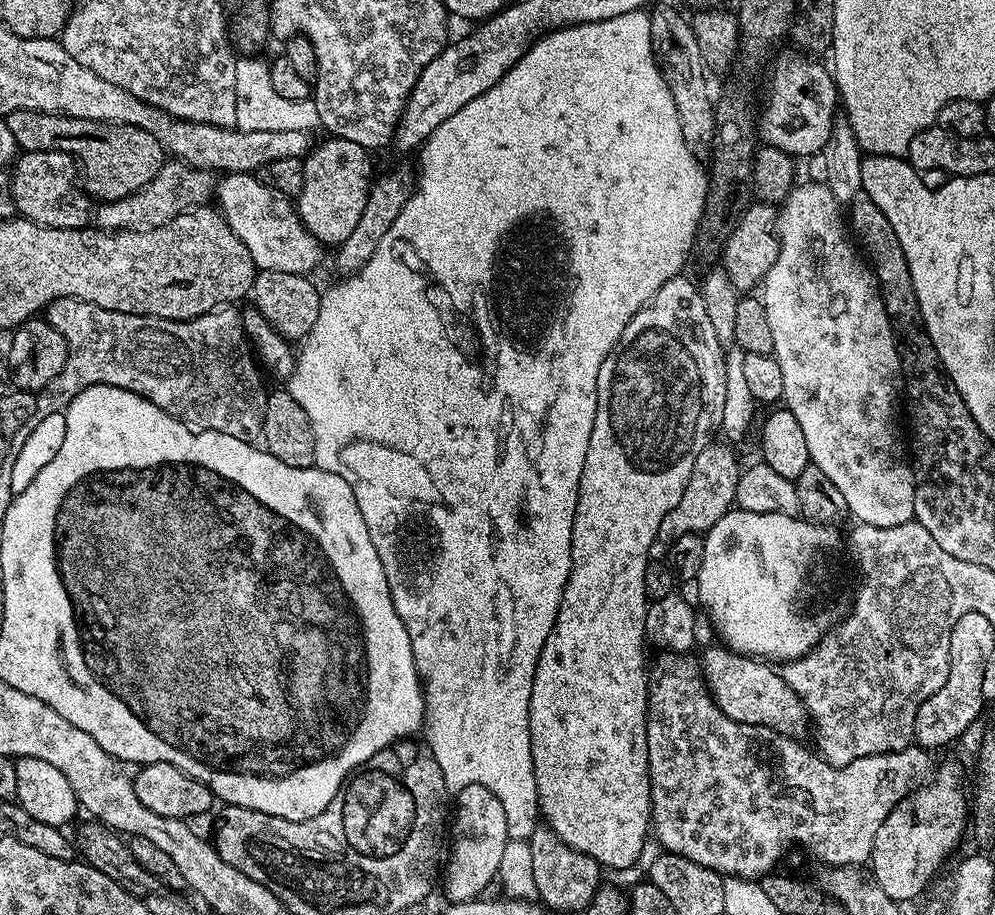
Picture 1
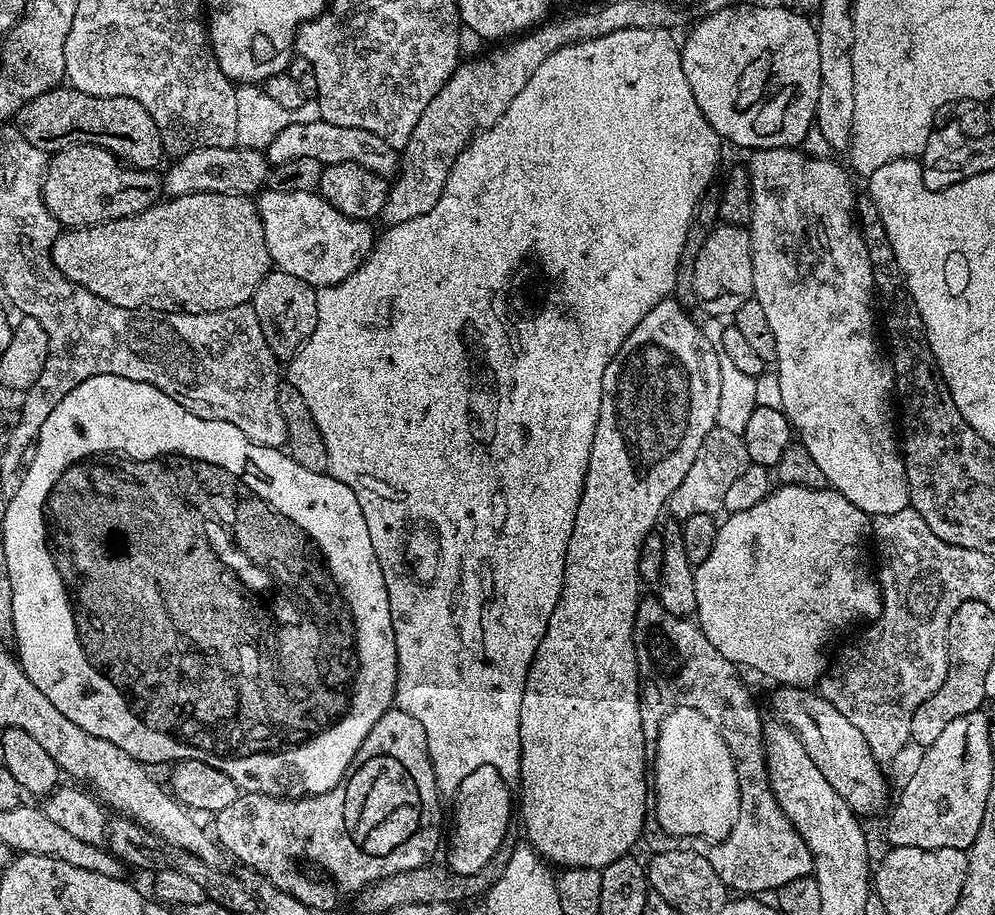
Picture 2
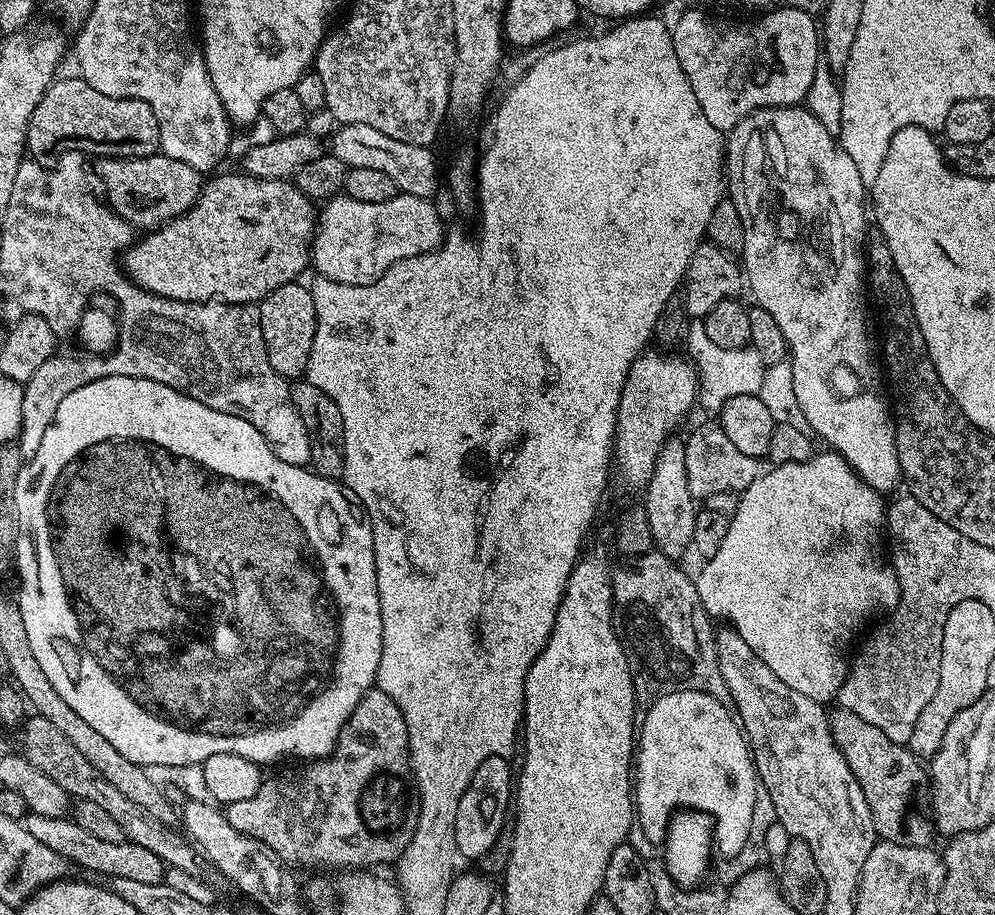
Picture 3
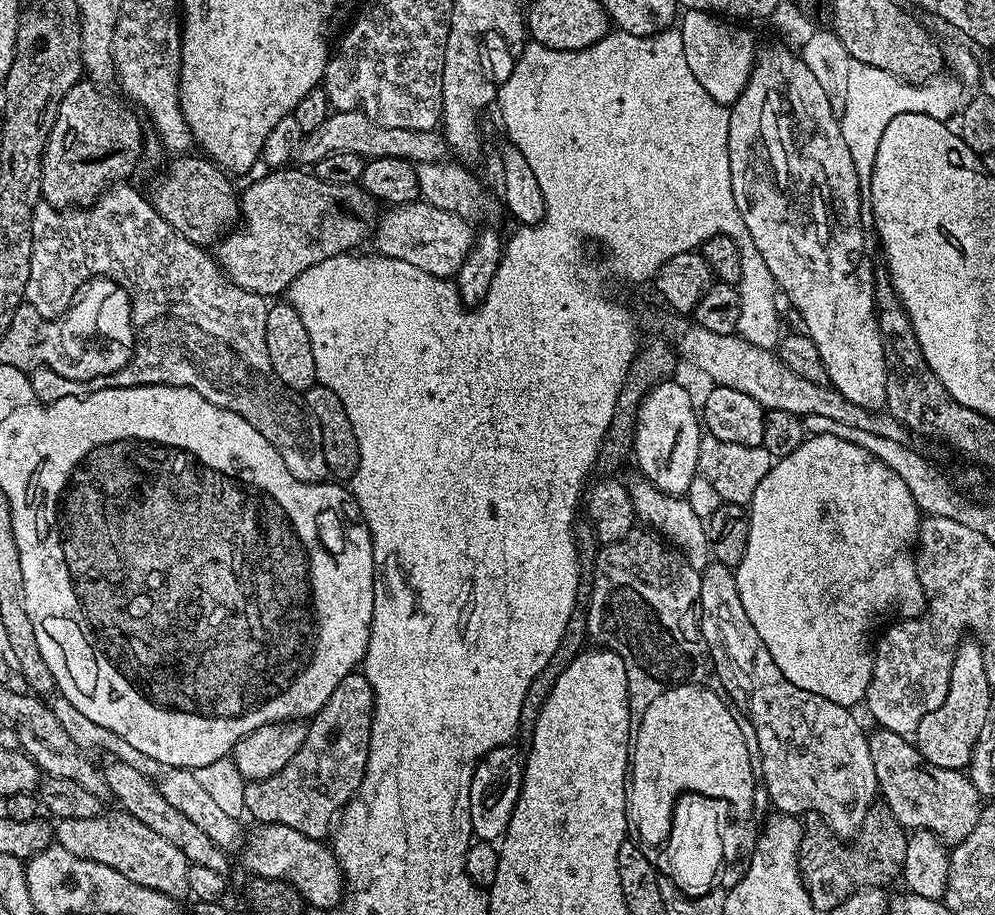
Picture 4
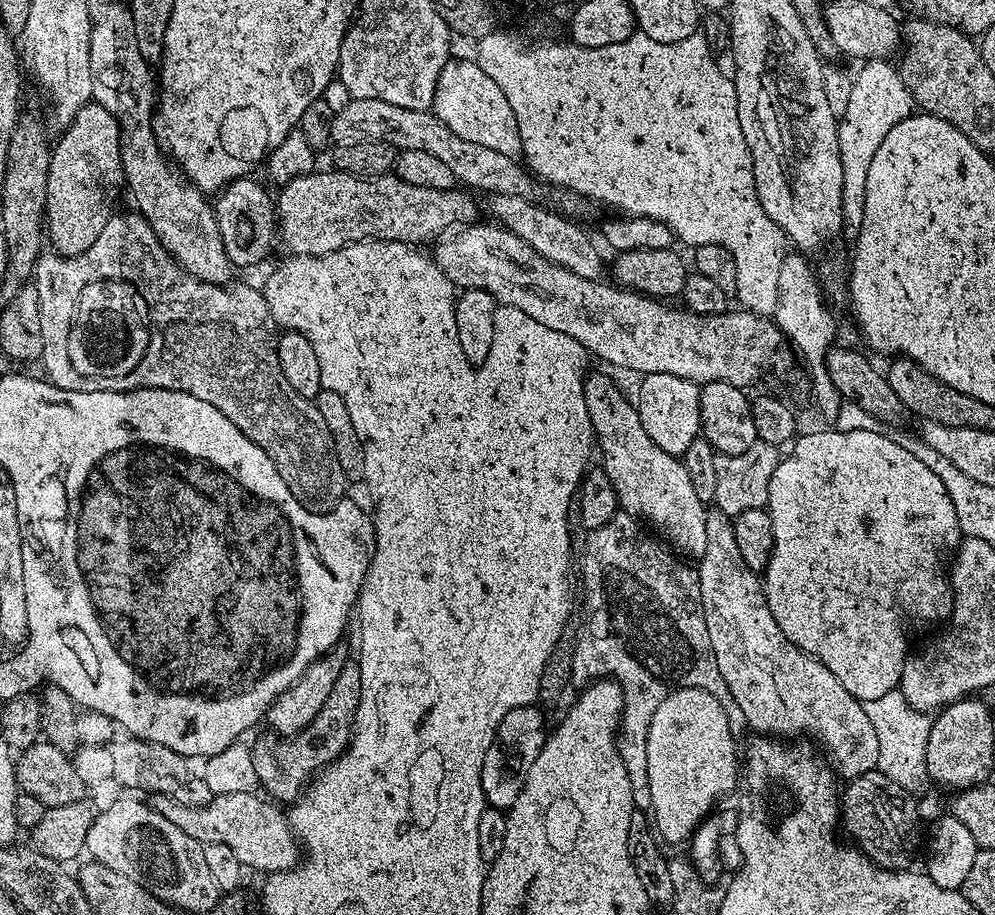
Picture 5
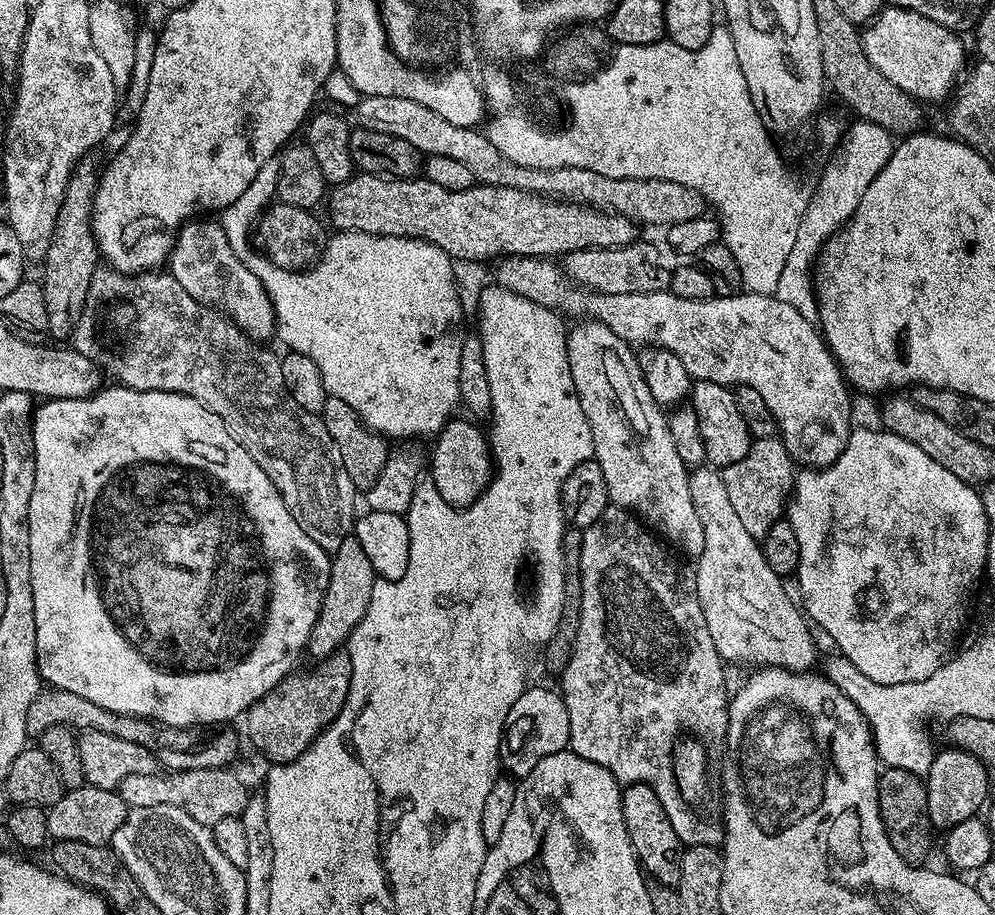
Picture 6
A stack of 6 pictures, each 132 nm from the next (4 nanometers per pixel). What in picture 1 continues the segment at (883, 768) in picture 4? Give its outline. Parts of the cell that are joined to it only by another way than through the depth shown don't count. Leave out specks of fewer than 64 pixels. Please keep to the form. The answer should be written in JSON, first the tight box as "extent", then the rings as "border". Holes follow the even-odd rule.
{"extent":[698,646,810,737],"border":[[[723,646],[708,648],[698,656],[700,674],[712,693],[712,701],[716,707],[739,724],[757,724],[781,732],[784,736],[803,737],[804,723],[810,717],[804,710],[804,703],[790,690],[783,675],[776,672],[771,663],[755,656],[746,656],[743,652],[733,652]]]}

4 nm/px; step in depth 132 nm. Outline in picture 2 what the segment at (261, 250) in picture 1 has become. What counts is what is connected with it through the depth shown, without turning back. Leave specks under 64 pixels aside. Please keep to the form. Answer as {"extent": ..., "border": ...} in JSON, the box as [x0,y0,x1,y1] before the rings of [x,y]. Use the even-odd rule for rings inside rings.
{"extent":[259,192,374,289],"border":[[[316,192],[259,193],[260,221],[273,265],[294,278],[302,278],[314,289],[334,286],[358,270],[374,247],[373,225],[352,220]]]}

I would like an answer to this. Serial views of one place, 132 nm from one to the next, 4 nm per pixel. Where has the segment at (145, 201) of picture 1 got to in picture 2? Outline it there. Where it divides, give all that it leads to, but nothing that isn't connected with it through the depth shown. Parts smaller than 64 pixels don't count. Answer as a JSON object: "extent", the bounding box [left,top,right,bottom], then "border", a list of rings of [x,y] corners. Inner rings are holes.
{"extent":[162,148,270,197],"border":[[[199,148],[171,161],[168,173],[162,176],[162,188],[169,197],[189,196],[195,192],[213,192],[214,194],[234,194],[251,197],[265,187],[270,165],[265,153],[258,149]]]}

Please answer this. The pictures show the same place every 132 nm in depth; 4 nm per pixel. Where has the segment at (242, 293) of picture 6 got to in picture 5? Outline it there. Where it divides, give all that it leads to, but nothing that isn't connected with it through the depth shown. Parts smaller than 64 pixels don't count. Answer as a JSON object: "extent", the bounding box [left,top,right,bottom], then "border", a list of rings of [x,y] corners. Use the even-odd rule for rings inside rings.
{"extent":[90,3,234,285],"border":[[[127,3],[124,4],[104,4],[100,9],[95,9],[92,17],[92,29],[90,30],[90,74],[92,75],[92,100],[95,103],[106,106],[106,110],[110,110],[110,114],[114,114],[114,118],[120,127],[120,153],[122,154],[122,166],[124,167],[124,182],[127,191],[132,191],[132,200],[136,203],[135,211],[143,216],[144,221],[154,230],[154,234],[162,242],[165,250],[174,257],[183,268],[192,276],[197,276],[202,282],[210,282],[211,284],[229,285],[233,283],[234,265],[226,254],[226,246],[222,246],[222,234],[218,234],[218,222],[216,221],[216,214],[211,203],[206,201],[205,193],[201,192],[179,168],[166,155],[163,148],[156,140],[156,125],[154,117],[156,114],[156,101],[158,99],[158,88],[154,83],[154,72],[150,67],[148,60],[142,58],[142,50],[138,50],[138,38],[134,34],[134,18],[132,17],[132,9]]]}

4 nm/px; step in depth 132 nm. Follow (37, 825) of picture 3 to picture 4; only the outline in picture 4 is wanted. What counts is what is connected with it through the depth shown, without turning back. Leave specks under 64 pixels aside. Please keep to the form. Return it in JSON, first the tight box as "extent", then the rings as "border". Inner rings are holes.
{"extent":[55,810,189,898],"border":[[[123,810],[115,811],[105,811],[94,818],[56,820],[55,843],[70,850],[70,854],[78,854],[78,858],[102,862],[102,866],[110,866],[118,870],[118,874],[126,874],[130,882],[139,882],[142,886],[150,886],[150,890],[162,890],[162,894],[177,898],[187,897],[189,862],[186,854],[182,854],[178,846],[166,842],[162,834],[154,834],[150,826],[142,826],[138,818]]]}

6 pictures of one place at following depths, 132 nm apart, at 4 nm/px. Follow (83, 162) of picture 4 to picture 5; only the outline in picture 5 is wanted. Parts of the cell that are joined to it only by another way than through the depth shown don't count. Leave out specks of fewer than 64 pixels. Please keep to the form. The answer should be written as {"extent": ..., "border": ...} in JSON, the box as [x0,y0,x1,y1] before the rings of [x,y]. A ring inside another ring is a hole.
{"extent":[46,102,125,256],"border":[[[89,102],[74,114],[68,127],[59,133],[60,141],[55,141],[50,158],[48,171],[48,193],[46,194],[46,240],[49,245],[61,256],[77,256],[94,246],[98,234],[106,230],[106,222],[113,216],[116,199],[120,196],[120,188],[125,187],[124,167],[120,153],[120,127],[106,110],[106,106]]]}

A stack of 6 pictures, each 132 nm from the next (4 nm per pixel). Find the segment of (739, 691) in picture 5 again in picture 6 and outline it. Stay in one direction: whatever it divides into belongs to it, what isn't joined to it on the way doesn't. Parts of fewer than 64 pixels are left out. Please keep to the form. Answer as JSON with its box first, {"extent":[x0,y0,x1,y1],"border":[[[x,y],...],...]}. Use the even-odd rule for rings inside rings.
{"extent":[688,466,815,672],"border":[[[696,466],[689,471],[688,482],[698,522],[702,522],[702,534],[706,534],[702,554],[694,564],[698,598],[720,659],[729,665],[789,668],[791,672],[815,669],[813,629],[797,601],[788,597],[785,581],[770,570],[770,562],[766,562],[760,549],[760,540],[742,526],[726,495],[723,475],[711,466]]]}

